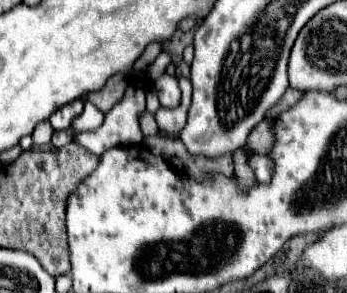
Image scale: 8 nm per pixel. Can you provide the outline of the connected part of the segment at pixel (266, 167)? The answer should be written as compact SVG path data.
M253 155L251 157L251 167L255 169L255 175L261 183L269 183L271 175L275 171L275 163L271 163L271 157L267 155Z

